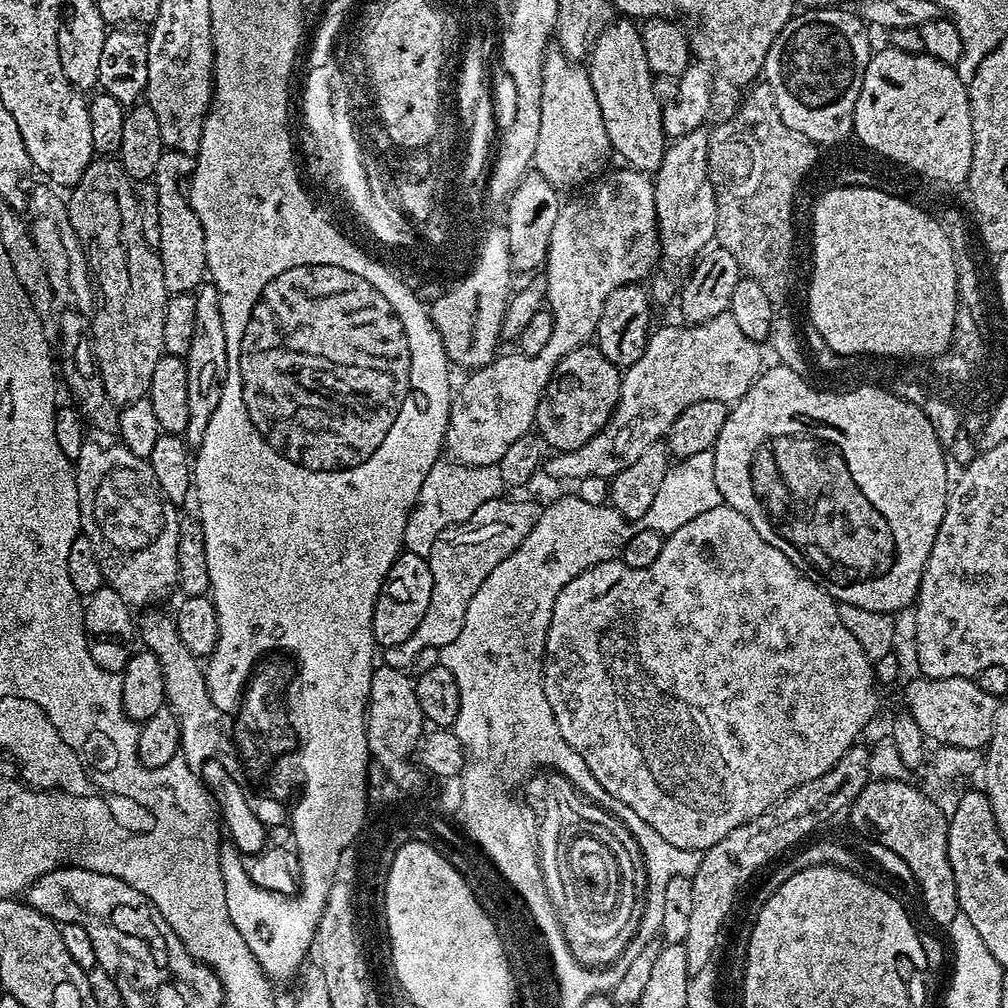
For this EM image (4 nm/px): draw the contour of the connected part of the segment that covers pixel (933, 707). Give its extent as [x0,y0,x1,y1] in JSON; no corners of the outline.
[904,678,997,748]

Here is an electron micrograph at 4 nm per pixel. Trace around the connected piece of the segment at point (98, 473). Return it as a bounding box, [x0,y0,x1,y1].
[74,438,181,606]

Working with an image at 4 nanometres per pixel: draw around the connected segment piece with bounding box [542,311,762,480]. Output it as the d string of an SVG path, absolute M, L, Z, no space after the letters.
M731 311L718 314L718 318L710 318L701 324L688 324L684 328L660 328L648 337L648 345L642 354L642 358L638 358L638 362L634 362L630 367L623 369L620 378L620 397L618 398L618 406L614 410L612 417L606 422L606 426L598 434L594 434L594 438L590 438L590 442L586 442L586 446L578 446L578 450L570 450L569 452L556 452L543 461L542 468L545 472L556 480L584 480L587 476L605 476L611 478L617 476L622 470L626 470L626 466L630 466L630 462L634 462L642 455L642 450L647 450L649 446L661 443L667 437L668 431L674 426L674 422L678 418L678 414L682 414L682 410L686 410L686 406L694 406L694 402L706 402L707 400L717 400L726 405L731 405L737 400L741 400L746 394L746 390L750 390L750 386L761 374L762 363L760 364L760 348L761 345L757 341L746 338L746 334L742 334L742 329L738 326L738 322L734 322Z

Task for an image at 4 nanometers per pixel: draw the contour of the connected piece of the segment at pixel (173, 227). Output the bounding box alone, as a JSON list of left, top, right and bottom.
[154,150,206,294]

